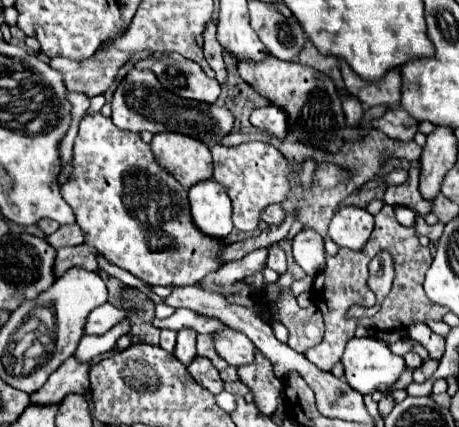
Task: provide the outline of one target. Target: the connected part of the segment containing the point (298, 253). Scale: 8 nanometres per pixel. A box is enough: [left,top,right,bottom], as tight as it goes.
[293,228,326,278]

